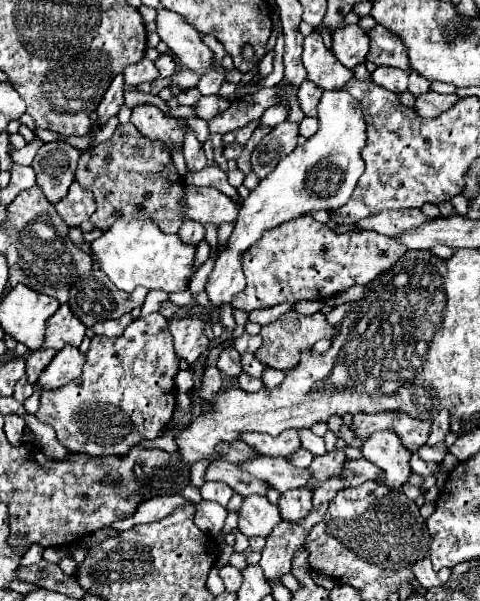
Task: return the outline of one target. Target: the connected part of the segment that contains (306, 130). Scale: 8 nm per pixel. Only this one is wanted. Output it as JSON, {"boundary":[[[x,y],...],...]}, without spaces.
{"boundary":[[[305,117],[303,121],[301,121],[301,135],[303,137],[311,137],[311,135],[315,135],[317,133],[317,129],[319,129],[319,119],[315,119],[315,117]]]}

